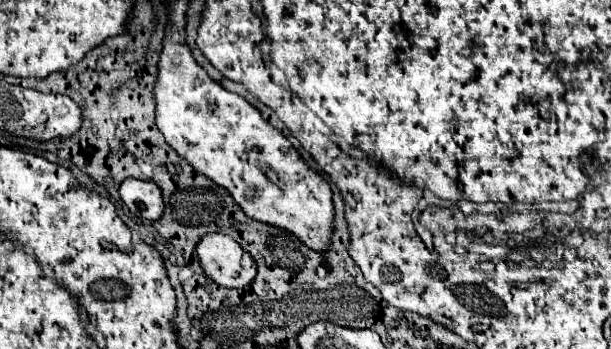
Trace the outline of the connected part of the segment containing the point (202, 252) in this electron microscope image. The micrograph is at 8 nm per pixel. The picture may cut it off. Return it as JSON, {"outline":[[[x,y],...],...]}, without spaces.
{"outline":[[[205,235],[195,247],[195,255],[205,277],[221,287],[245,287],[255,277],[255,261],[227,235]]]}

